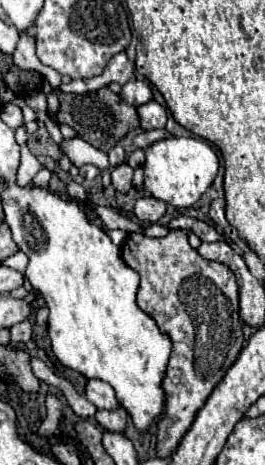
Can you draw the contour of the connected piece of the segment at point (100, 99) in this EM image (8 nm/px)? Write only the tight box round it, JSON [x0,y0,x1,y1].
[56,87,126,153]

